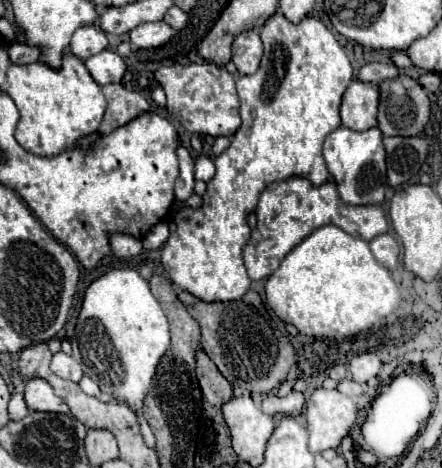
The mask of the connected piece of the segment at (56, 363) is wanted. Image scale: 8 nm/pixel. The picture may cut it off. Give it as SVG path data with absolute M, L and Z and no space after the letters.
M58 351L58 353L52 357L50 369L52 369L58 377L70 379L70 381L74 381L74 383L78 383L78 381L82 379L82 369L80 369L80 365L78 365L70 355L66 355L64 351Z

